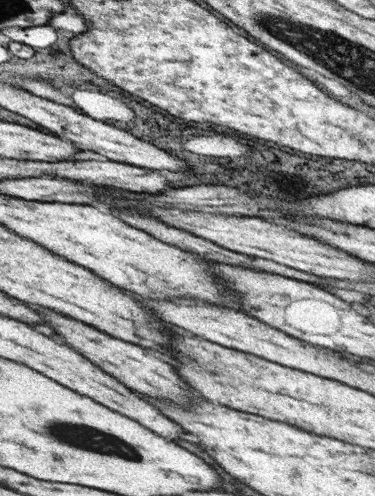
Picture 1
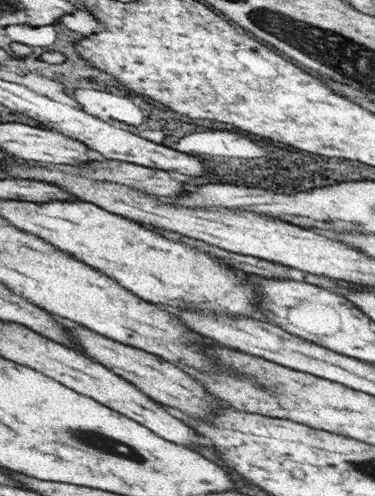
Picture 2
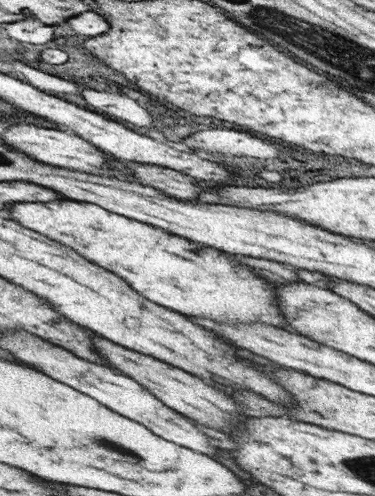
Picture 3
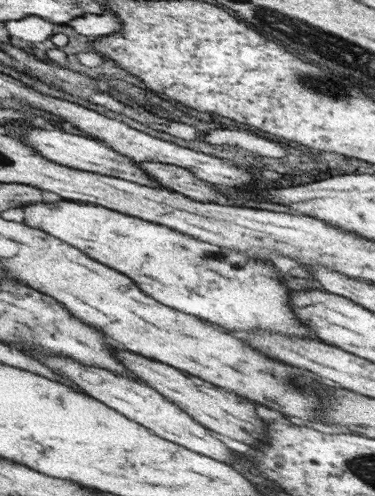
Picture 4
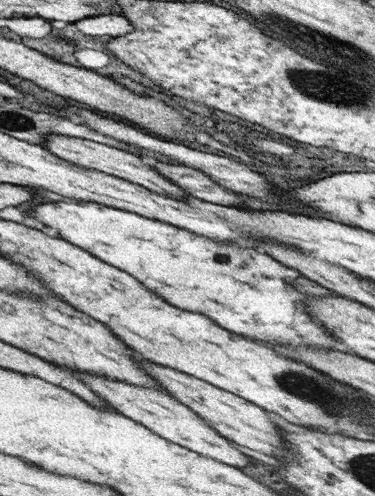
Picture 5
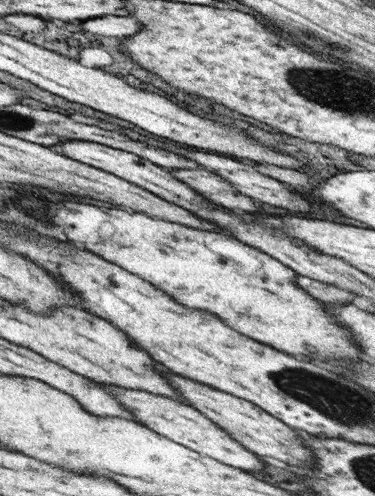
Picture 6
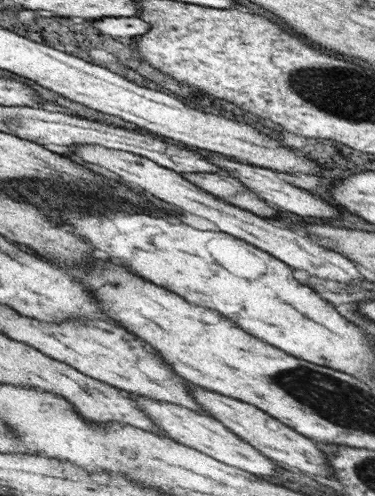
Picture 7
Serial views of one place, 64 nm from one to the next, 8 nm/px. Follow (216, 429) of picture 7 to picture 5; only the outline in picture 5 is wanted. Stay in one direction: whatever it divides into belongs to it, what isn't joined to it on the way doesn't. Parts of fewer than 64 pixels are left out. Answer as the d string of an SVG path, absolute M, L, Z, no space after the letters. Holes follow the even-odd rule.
M73 372L75 376L79 374L79 380L83 380L93 392L97 392L103 400L107 400L121 416L127 416L129 420L149 428L153 434L183 446L195 454L201 454L205 458L213 458L217 462L223 462L227 466L235 466L235 468L247 468L251 464L253 458L241 454L237 448L231 446L231 442L221 436L217 430L213 430L199 414L195 414L191 408L183 406L179 400L171 398L169 394L163 394L159 390L149 390L149 388L141 388L141 386L131 386L125 382L115 382L109 378L99 378L99 376L91 376L91 374L83 374L83 372Z

